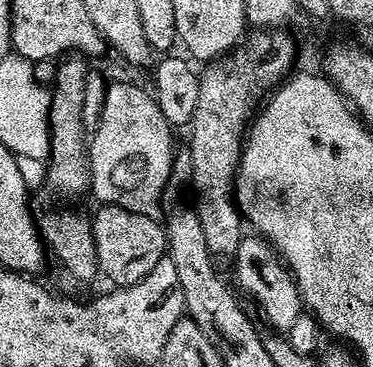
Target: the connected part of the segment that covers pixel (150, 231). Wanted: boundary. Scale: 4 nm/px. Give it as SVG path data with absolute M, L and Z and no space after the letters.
M100 205L92 215L96 242L98 271L113 282L112 285L133 286L147 276L155 264L166 255L168 242L162 223L142 213L131 212L117 205Z

